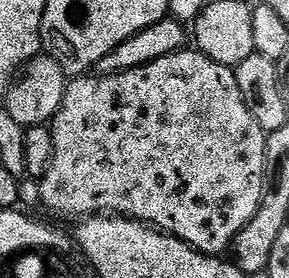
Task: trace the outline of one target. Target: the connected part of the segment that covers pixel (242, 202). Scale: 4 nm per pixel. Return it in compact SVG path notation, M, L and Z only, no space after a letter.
M184 49L161 57L149 65L141 65L137 69L129 69L116 75L95 75L94 77L75 77L68 82L67 91L63 94L61 109L49 124L53 137L53 161L49 165L49 173L38 180L39 199L51 211L64 215L67 219L82 220L84 217L97 215L113 215L125 219L135 219L163 232L185 241L190 247L202 255L216 257L224 254L223 250L234 244L237 233L253 221L253 213L263 200L265 190L265 172L267 169L267 136L268 132L253 121L253 113L249 113L249 105L245 105L245 97L241 97L241 88L237 86L237 77L232 68L213 61L198 49Z

